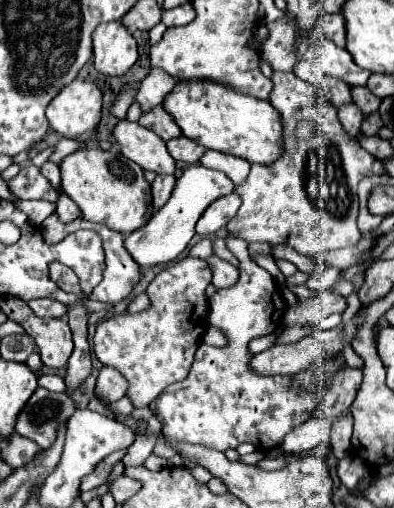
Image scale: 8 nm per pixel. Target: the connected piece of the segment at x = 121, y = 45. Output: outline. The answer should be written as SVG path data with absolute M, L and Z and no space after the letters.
M100 24L92 34L94 66L106 76L126 74L138 60L138 46L134 36L120 24Z

